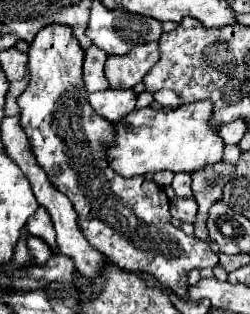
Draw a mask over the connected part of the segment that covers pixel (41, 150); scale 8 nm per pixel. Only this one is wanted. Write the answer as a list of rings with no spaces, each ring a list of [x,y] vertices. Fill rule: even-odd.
[[[50,24],[44,26],[28,48],[28,72],[30,72],[30,84],[26,92],[18,98],[20,106],[20,126],[26,132],[32,152],[38,160],[38,164],[46,170],[52,186],[64,194],[70,194],[76,212],[80,214],[80,230],[84,232],[86,240],[102,252],[110,262],[120,266],[128,272],[142,272],[156,278],[162,286],[170,288],[172,294],[178,298],[186,298],[188,294],[188,272],[194,268],[208,268],[218,264],[218,256],[210,250],[210,246],[196,236],[186,236],[180,228],[172,226],[170,222],[170,202],[166,192],[152,180],[144,180],[142,176],[134,176],[130,180],[114,174],[110,166],[106,166],[106,146],[110,144],[110,138],[114,138],[114,126],[92,110],[88,98],[88,92],[84,88],[82,80],[82,62],[84,62],[84,50],[78,46],[78,40],[70,34],[68,26]]]

